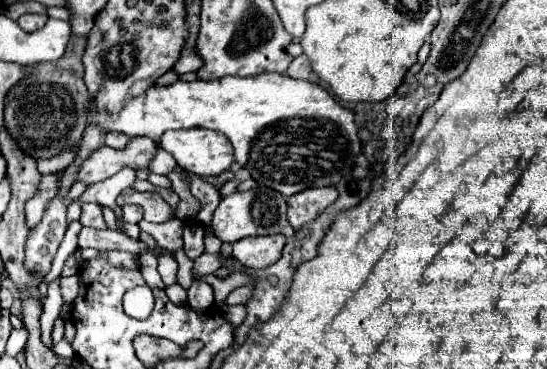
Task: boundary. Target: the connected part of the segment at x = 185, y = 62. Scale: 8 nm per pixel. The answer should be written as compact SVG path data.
M186 47L182 49L182 57L178 59L178 63L174 65L174 71L178 75L184 75L188 71L198 71L202 67L202 59L198 57L196 51L186 51Z

